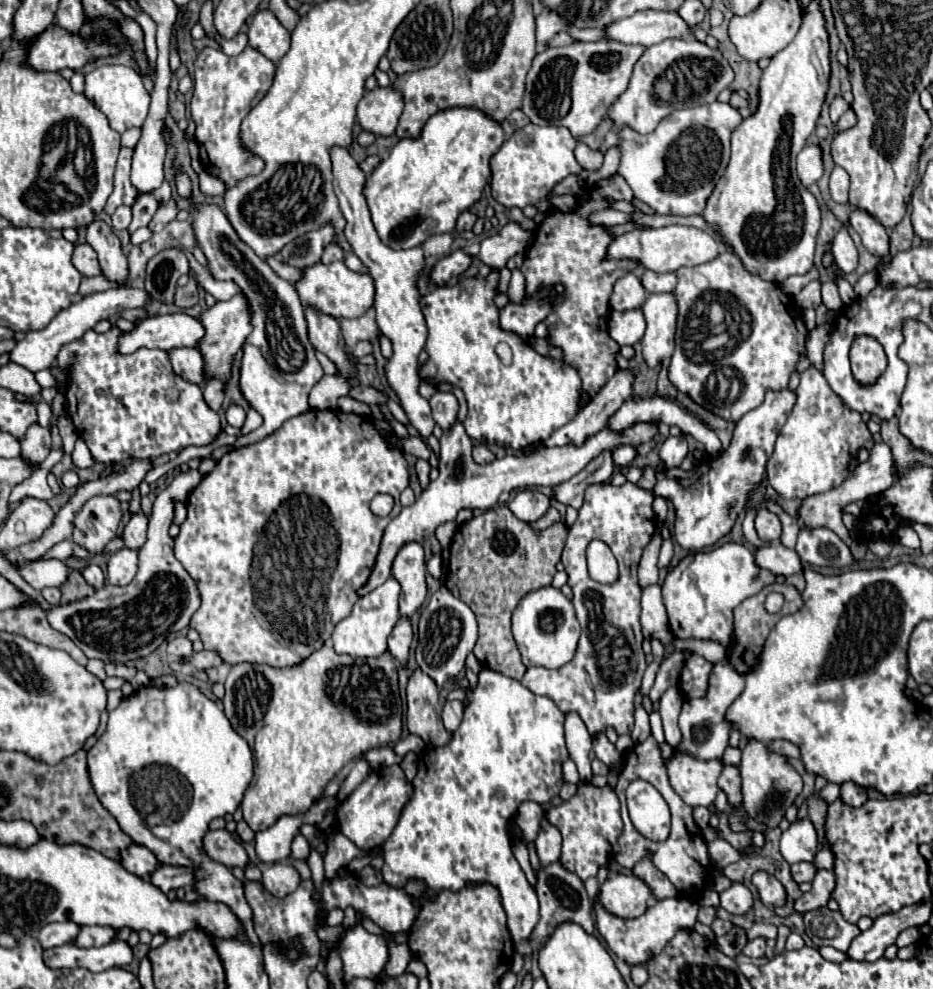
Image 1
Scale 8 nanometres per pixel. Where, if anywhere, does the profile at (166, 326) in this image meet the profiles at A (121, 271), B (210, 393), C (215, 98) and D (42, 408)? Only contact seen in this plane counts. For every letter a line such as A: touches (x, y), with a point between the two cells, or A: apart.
A: apart
B: apart
C: apart
D: apart

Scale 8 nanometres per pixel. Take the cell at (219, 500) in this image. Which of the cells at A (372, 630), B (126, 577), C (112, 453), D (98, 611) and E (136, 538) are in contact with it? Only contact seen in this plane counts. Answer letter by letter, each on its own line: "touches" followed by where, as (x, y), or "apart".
A: touches (343, 618)
B: apart
C: apart
D: touches (191, 579)
E: apart

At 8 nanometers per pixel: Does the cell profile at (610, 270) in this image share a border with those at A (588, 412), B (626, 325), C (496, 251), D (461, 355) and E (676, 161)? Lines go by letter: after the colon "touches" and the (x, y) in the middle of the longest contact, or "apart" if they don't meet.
A: touches (600, 389)
B: touches (608, 333)
C: touches (532, 243)
D: touches (579, 377)
E: touches (626, 183)

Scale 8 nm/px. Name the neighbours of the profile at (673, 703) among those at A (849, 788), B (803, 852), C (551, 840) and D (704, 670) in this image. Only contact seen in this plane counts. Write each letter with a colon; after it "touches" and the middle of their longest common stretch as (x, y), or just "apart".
A: apart
B: apart
C: apart
D: touches (681, 691)

